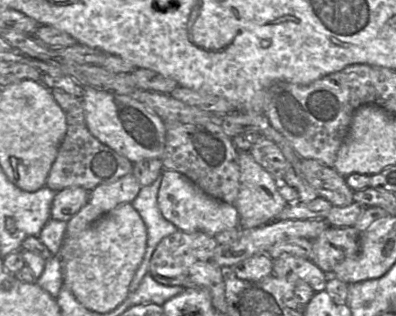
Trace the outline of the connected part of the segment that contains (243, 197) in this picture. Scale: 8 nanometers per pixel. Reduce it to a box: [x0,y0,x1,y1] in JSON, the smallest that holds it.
[235,151,288,228]

